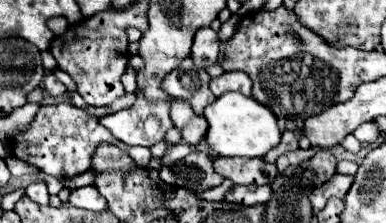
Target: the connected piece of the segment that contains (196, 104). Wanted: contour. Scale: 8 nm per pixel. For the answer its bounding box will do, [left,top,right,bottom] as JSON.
[161,69,215,113]

